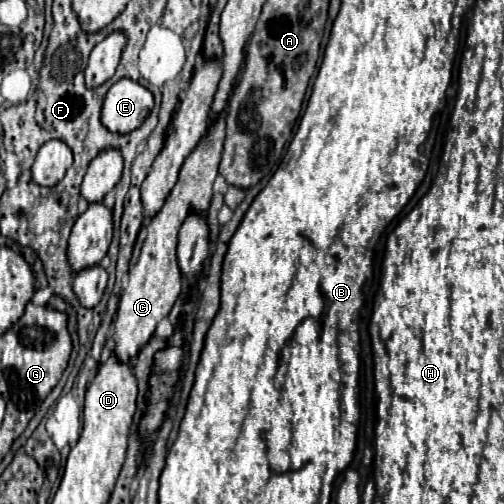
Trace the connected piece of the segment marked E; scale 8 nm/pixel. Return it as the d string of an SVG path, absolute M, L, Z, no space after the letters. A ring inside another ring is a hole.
M130 78L118 80L104 96L100 122L108 132L128 134L136 130L154 106L152 94Z

